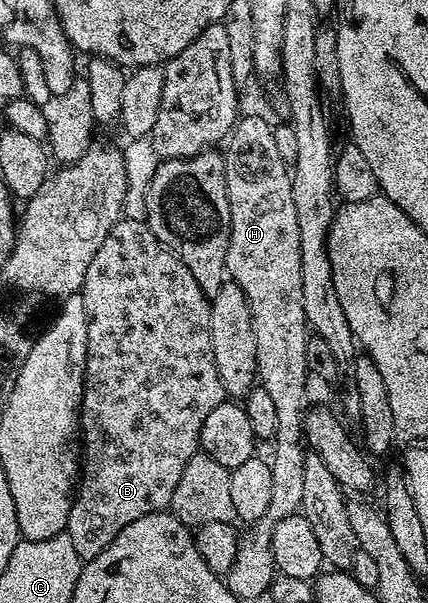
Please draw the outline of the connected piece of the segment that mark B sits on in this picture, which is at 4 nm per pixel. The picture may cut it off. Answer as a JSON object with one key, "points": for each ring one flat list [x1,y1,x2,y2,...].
{"points":[[122,217,107,233,103,245,99,245,99,253,95,253,91,266,87,268,87,277,83,281,79,294,83,297,83,305,87,313,87,357,85,358,85,391,81,394,81,410,79,412,79,431,85,435,83,443,83,462,79,467,79,486,76,488,71,513,67,517,65,531,71,537,71,545,75,545,75,553,79,553,82,561,99,557,115,537,131,521,139,521,139,517,147,517,147,513,169,511,171,493,175,493,175,485,179,485,179,477,187,466,192,455,198,454,201,445,203,421,215,409,215,405,226,402,223,381,219,381,219,369,215,367,215,353,211,349,211,309,210,296,199,289,199,281,191,277,191,269,183,265,177,254,164,247,151,233,148,223,139,219]]}

